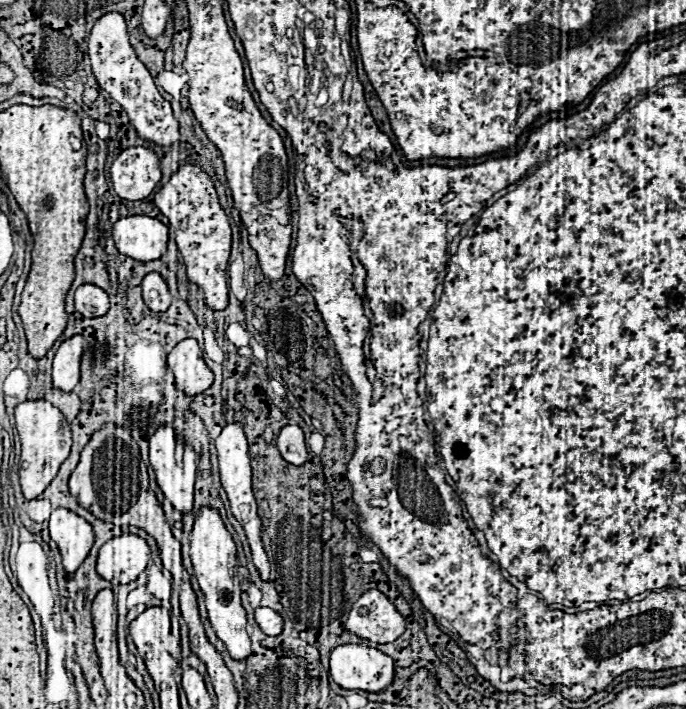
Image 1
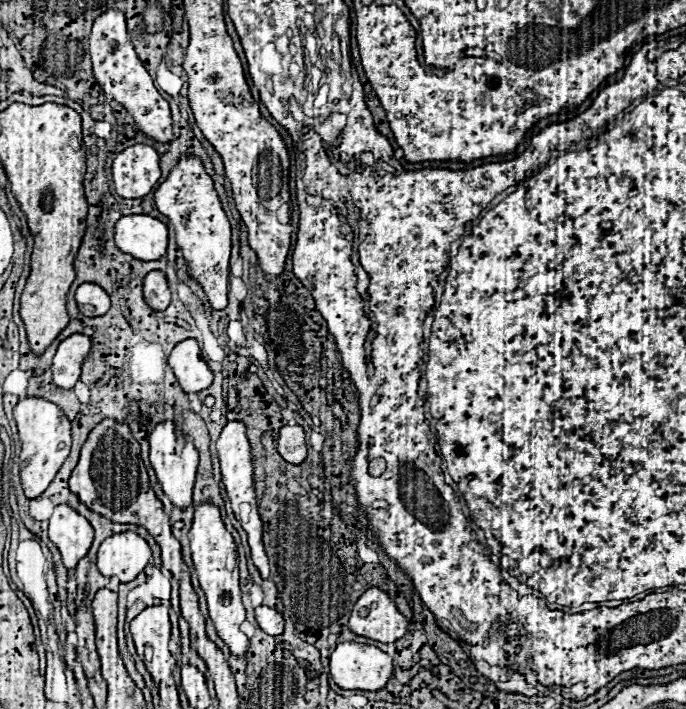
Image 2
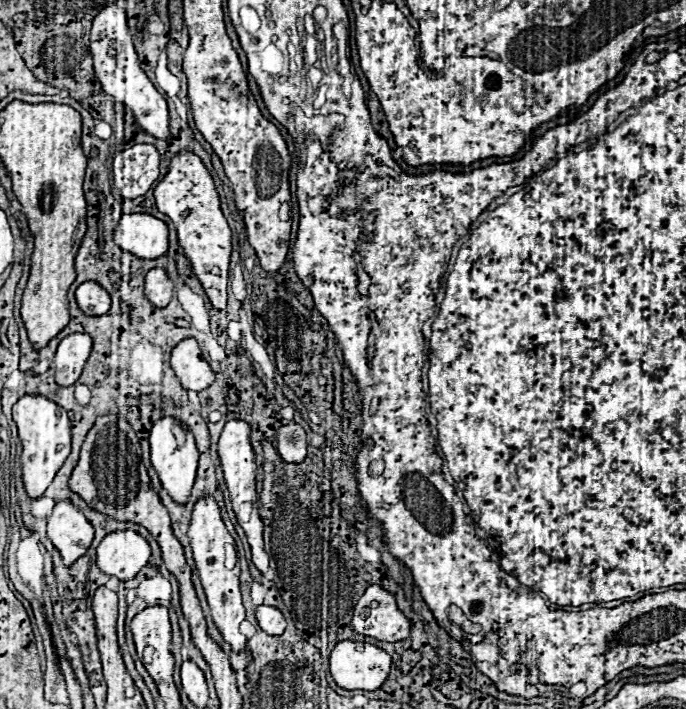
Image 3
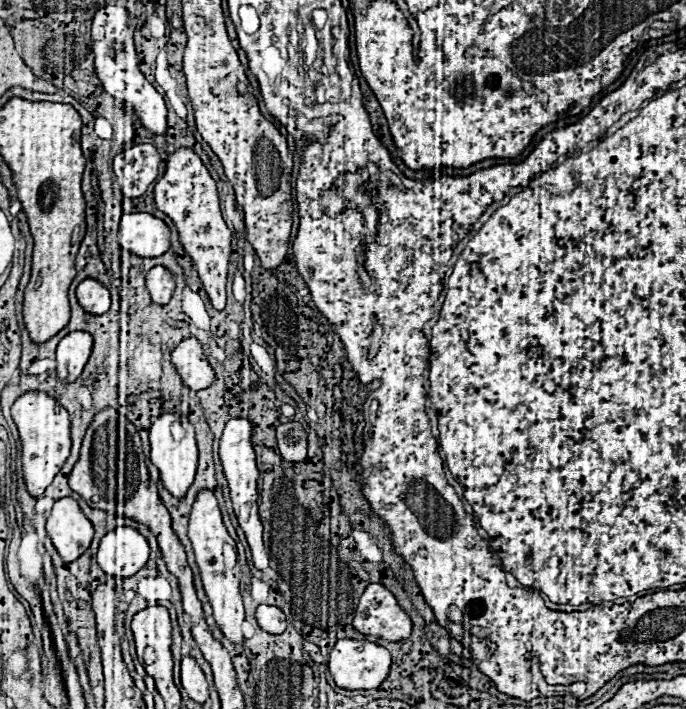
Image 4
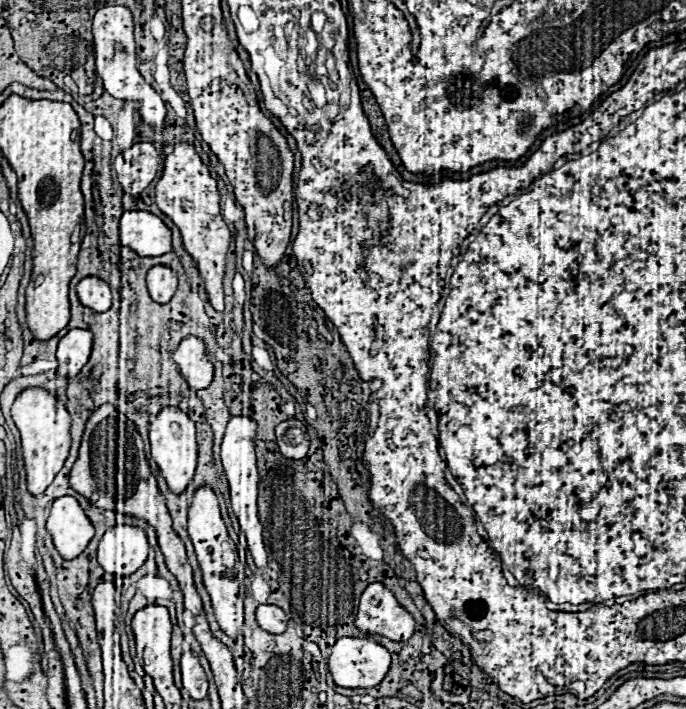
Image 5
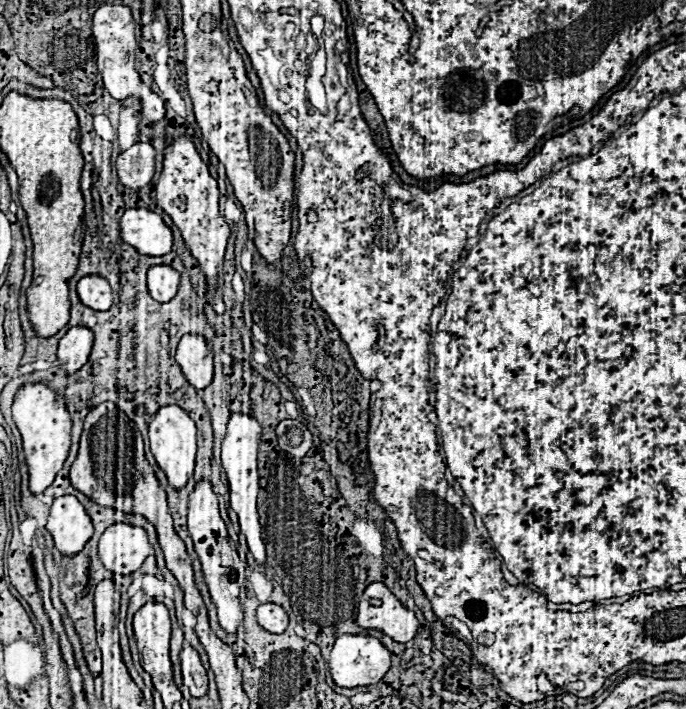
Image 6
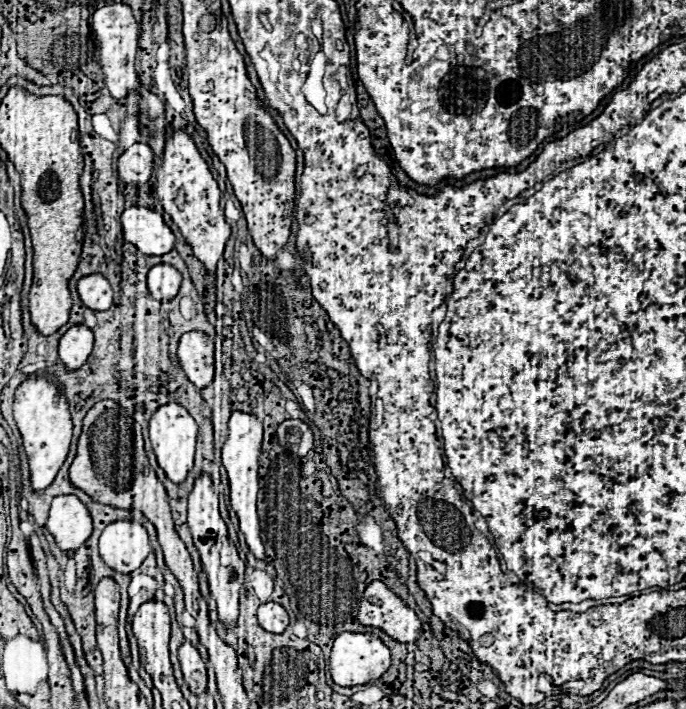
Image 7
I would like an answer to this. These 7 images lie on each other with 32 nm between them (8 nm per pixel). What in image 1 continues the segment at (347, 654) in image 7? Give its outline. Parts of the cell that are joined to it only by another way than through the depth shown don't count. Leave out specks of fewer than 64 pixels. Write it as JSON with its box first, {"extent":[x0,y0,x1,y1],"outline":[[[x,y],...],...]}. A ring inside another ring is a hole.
{"extent":[330,644,394,692],"outline":[[[342,644],[330,654],[330,676],[344,690],[380,692],[392,684],[394,664],[376,648]]]}

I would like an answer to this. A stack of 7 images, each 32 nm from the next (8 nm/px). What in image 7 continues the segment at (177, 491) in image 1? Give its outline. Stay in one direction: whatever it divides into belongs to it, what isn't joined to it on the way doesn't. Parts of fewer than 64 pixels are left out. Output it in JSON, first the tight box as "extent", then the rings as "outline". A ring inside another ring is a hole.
{"extent":[150,402,198,484],"outline":[[[168,402],[168,404],[160,406],[150,418],[150,442],[152,442],[154,454],[158,458],[158,466],[166,472],[166,476],[174,484],[180,484],[192,468],[194,448],[196,448],[196,432],[198,432],[198,424],[188,414],[188,410],[176,402]]]}

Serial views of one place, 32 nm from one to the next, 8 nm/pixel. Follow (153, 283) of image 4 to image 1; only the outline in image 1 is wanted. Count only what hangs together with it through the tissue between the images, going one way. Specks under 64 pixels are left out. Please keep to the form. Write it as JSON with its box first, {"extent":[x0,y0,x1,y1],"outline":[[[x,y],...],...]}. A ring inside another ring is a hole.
{"extent":[142,272,170,312],"outline":[[[150,272],[142,280],[142,296],[144,302],[150,310],[154,312],[164,312],[170,306],[170,292],[166,286],[166,280],[162,278],[160,272]]]}

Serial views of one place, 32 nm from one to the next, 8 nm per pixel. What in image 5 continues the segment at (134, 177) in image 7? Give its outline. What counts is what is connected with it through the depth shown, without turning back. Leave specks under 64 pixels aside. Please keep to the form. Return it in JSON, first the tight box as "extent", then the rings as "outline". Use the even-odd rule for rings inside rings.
{"extent":[114,142,158,196],"outline":[[[150,142],[134,144],[114,160],[114,170],[124,192],[138,196],[156,176],[158,152]]]}

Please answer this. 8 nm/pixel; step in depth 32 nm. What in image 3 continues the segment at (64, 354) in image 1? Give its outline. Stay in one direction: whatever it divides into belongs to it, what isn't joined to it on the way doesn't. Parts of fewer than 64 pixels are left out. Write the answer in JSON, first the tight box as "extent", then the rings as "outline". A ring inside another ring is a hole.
{"extent":[54,332,92,386],"outline":[[[74,332],[64,340],[60,340],[56,358],[54,358],[56,382],[62,386],[74,384],[82,374],[82,368],[90,356],[90,350],[92,350],[92,338],[88,334]]]}

